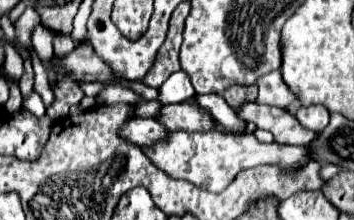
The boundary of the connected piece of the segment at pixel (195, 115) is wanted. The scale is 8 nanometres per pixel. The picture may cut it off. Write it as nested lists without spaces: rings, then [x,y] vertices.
[[[173,103],[173,105],[163,105],[159,109],[159,115],[155,117],[167,131],[215,131],[215,119],[213,115],[195,105],[195,103]]]

